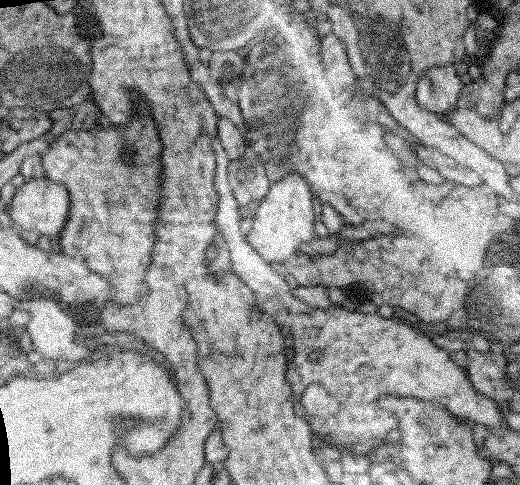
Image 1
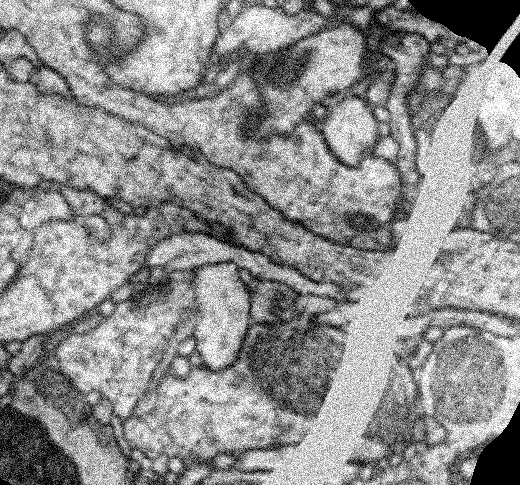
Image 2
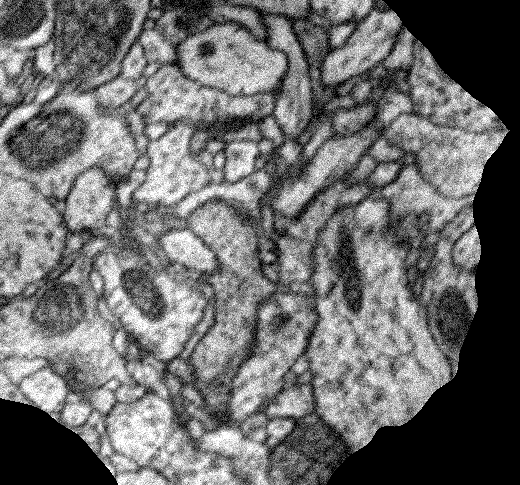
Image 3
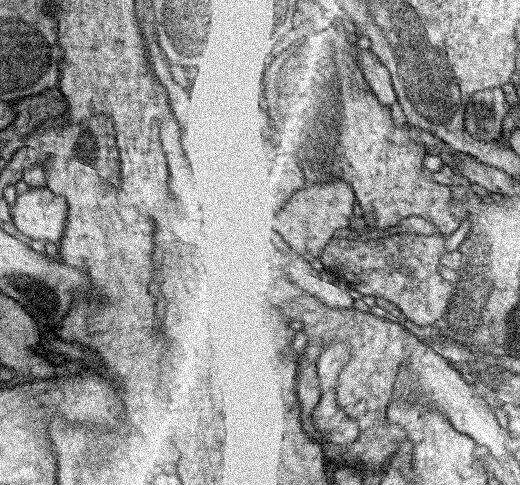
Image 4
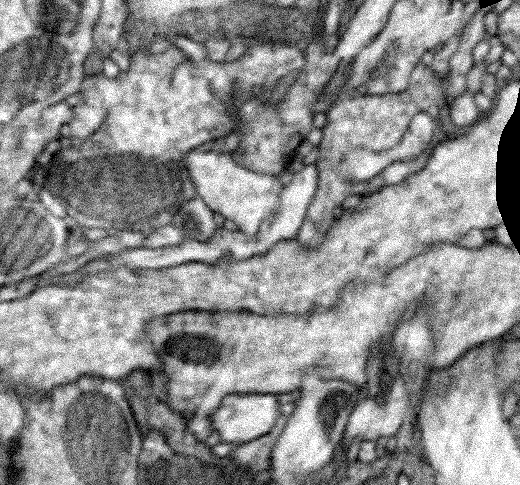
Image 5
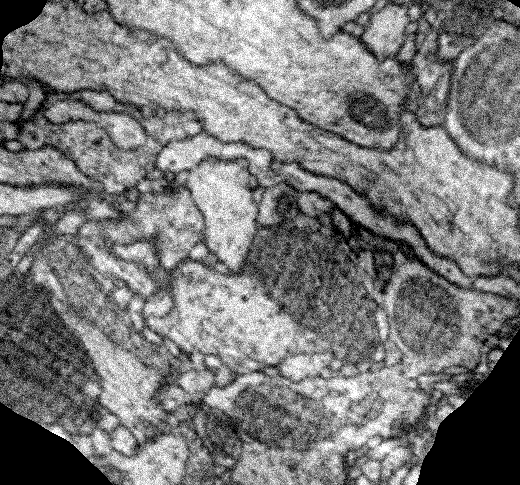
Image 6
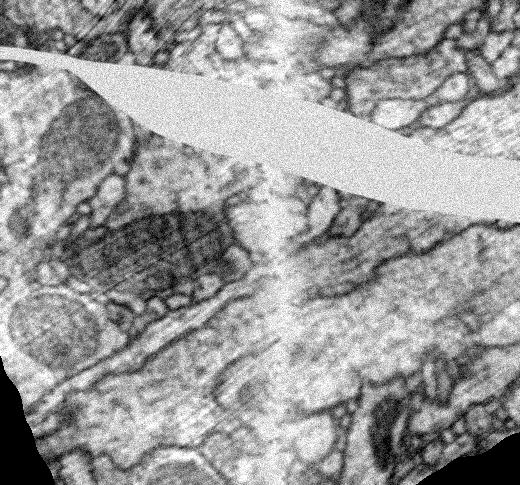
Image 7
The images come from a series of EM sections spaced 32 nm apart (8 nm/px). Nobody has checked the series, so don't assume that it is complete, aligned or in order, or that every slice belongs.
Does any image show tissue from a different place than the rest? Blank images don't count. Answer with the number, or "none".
3

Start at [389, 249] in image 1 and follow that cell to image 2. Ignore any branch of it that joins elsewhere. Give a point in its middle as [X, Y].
[118, 363]

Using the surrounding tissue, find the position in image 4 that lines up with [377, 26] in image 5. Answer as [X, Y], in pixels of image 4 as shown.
[458, 418]

